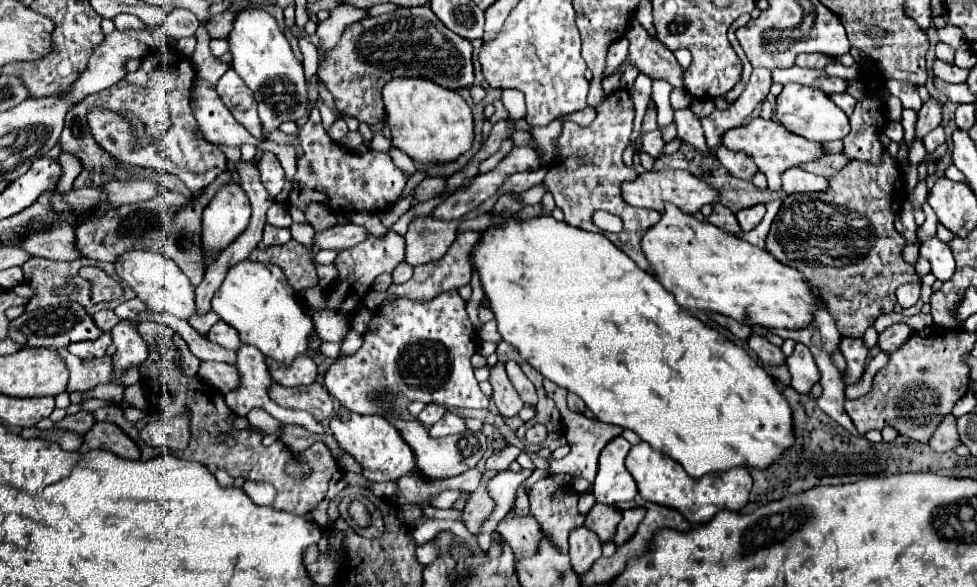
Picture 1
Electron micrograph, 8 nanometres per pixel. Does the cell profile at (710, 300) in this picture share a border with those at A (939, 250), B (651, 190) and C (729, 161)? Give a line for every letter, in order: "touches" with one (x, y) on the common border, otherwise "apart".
A: apart
B: touches (677, 207)
C: apart

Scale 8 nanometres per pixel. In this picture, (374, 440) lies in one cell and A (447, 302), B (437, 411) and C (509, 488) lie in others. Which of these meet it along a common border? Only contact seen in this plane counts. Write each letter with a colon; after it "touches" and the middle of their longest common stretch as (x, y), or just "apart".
A: touches (360, 414)
B: apart
C: apart

